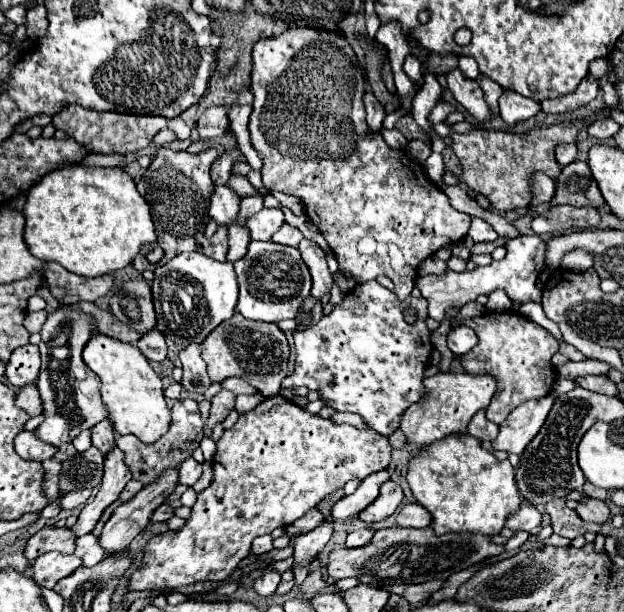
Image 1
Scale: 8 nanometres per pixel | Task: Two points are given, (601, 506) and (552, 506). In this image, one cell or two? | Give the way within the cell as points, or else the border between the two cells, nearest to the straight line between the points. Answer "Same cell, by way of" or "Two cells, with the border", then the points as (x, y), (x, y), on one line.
Two cells, with the border (574, 507), (574, 510), (577, 512), (577, 515), (579, 515), (579, 517), (581, 517), (583, 521), (592, 524), (597, 524), (601, 527)

